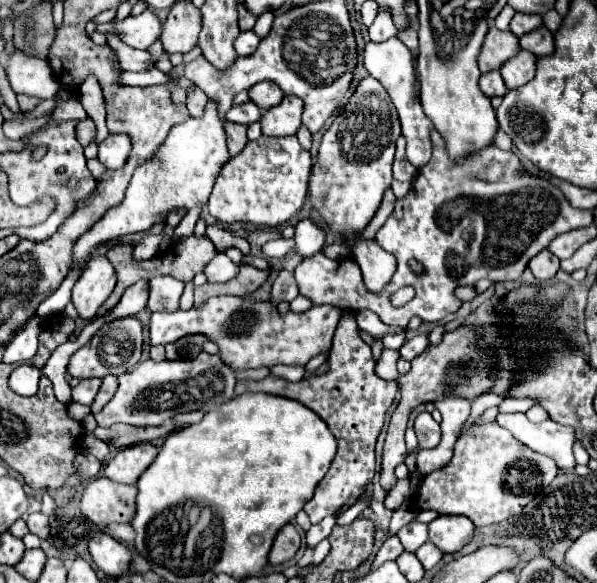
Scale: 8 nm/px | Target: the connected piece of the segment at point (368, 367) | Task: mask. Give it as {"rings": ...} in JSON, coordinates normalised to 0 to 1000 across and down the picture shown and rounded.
{"rings":[[[576,539],[570,545],[549,624],[553,624],[553,635],[546,642],[516,645],[496,659],[462,645],[449,645],[436,655],[409,652],[395,659],[395,676],[446,672],[446,676],[499,686],[503,693],[526,703],[549,727],[553,741],[563,748],[566,775],[563,775],[563,786],[556,789],[549,816],[536,823],[523,858],[509,864],[509,875],[519,885],[523,899],[533,899],[539,889],[553,882],[573,882],[576,875],[583,875],[600,858],[610,834],[626,820],[630,751],[643,731],[643,710],[657,696],[663,669],[667,669],[667,655],[640,652],[630,645],[626,638],[630,617],[623,614],[620,593],[603,580],[603,566],[600,566],[593,539]]]}

